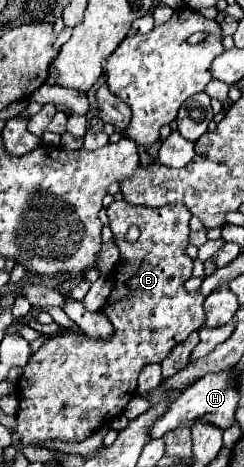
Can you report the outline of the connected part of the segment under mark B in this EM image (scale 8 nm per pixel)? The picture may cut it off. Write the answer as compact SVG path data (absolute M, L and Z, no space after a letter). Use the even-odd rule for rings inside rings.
M114 200L108 206L108 218L110 218L110 230L114 234L114 240L120 248L120 260L110 272L112 278L112 292L102 306L102 314L110 320L114 332L110 340L94 340L86 334L74 332L72 328L48 338L40 350L36 350L30 358L30 362L24 368L22 378L18 380L18 396L20 396L20 408L16 414L18 420L18 434L20 440L26 446L34 446L44 440L66 440L66 442L82 442L86 440L94 430L106 426L114 416L122 414L126 404L136 394L136 382L138 374L146 364L162 362L168 352L186 340L194 330L200 330L204 326L204 298L198 292L186 292L184 282L192 276L192 258L184 252L188 246L188 220L190 210L178 202L168 204L162 208L150 208L150 206L134 206L126 204L126 200ZM130 226L140 228L140 238L136 242L124 242L124 234Z

